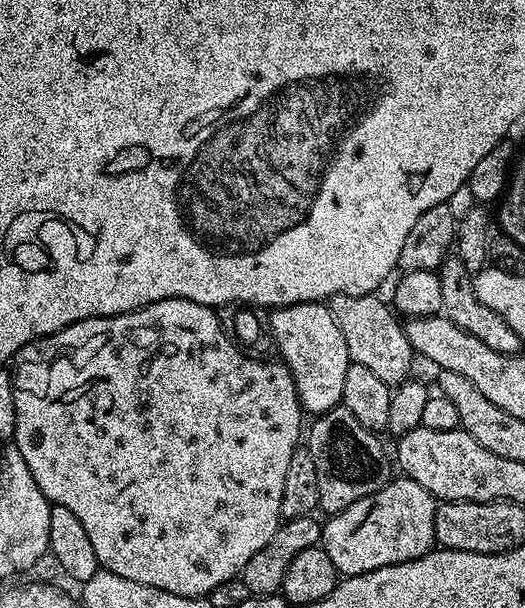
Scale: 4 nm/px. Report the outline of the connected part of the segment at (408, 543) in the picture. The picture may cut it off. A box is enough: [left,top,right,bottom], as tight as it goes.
[321,479,436,578]

